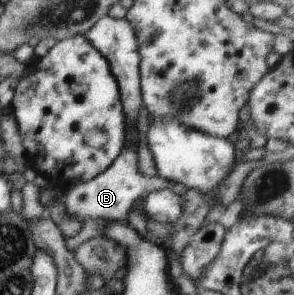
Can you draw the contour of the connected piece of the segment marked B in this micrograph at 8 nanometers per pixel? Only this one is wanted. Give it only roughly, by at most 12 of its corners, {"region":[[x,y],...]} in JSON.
{"region":[[138,146],[65,197],[69,217],[123,221],[133,201],[171,187],[138,170]]}

